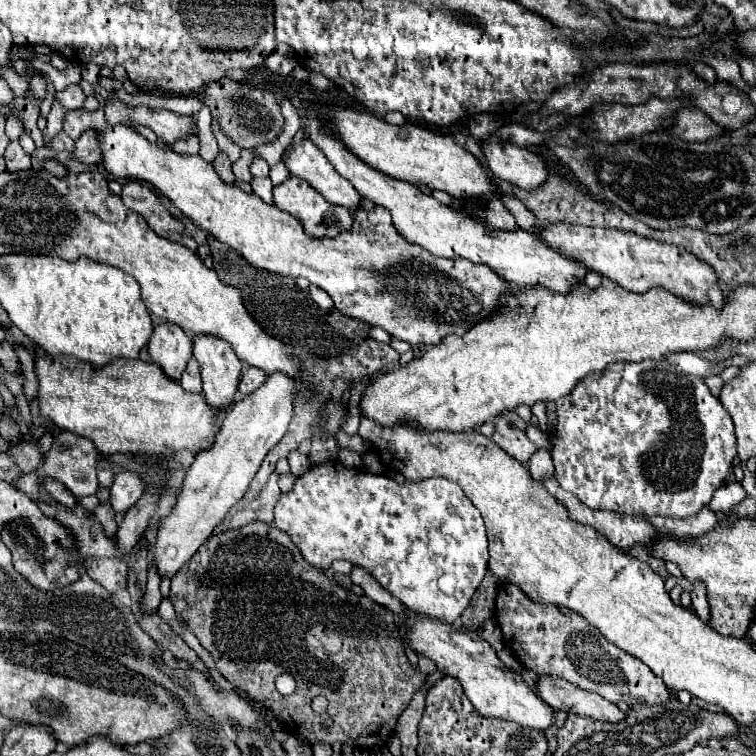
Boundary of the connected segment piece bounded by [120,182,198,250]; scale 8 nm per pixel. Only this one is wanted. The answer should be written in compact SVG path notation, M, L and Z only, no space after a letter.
M126 182L120 196L130 210L134 210L146 218L148 226L158 236L170 238L172 242L182 242L190 250L198 248L194 238L186 234L184 224L164 208L158 194L150 186L146 186L144 182Z

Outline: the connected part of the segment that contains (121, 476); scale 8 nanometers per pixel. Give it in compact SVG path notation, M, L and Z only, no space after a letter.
M118 472L114 478L114 484L110 488L110 502L116 514L124 514L128 508L132 508L140 496L142 490L142 478L138 478L136 472Z

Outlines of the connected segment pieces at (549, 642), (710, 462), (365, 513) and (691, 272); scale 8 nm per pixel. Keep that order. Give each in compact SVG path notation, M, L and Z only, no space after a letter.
M512 586L512 590L498 592L494 616L502 628L506 646L514 650L518 660L536 674L560 676L584 690L600 694L614 704L620 700L626 704L666 704L670 700L664 682L654 676L644 662L606 642L606 638L602 638L594 626L588 626L588 622L572 610L530 602L522 590Z
M642 360L642 362L614 362L606 366L602 372L588 374L580 384L574 386L574 390L566 396L564 404L556 412L558 422L552 432L552 460L556 468L556 478L560 486L572 494L576 494L586 506L598 508L598 510L614 510L628 516L670 516L670 518L686 518L696 512L700 512L710 500L712 494L724 484L724 480L730 474L730 466L736 456L736 436L734 436L734 424L728 412L722 408L720 400L710 394L708 386L698 376L688 376L678 372L668 362L654 362L654 360Z
M320 462L296 478L292 492L280 496L274 514L274 524L292 538L304 560L312 566L328 570L334 560L348 560L354 566L366 568L412 614L438 618L448 624L456 622L462 610L470 606L470 598L488 568L488 540L482 516L462 488L446 478L398 484L392 478L362 468L346 468L340 462Z
M538 224L542 234L540 238L550 244L552 248L556 248L558 252L562 252L564 256L582 262L588 270L596 270L602 276L610 278L612 282L616 282L618 286L632 290L636 294L644 294L652 288L662 288L668 290L670 294L682 298L684 302L690 302L694 306L714 306L720 308L726 304L726 294L718 282L718 276L714 272L714 268L710 264L706 264L704 260L696 258L694 254L690 254L686 248L674 246L674 244L666 244L666 242L658 242L652 238L642 238L634 232L624 232L624 230L614 230L614 228L592 228L592 226L570 226L570 224Z

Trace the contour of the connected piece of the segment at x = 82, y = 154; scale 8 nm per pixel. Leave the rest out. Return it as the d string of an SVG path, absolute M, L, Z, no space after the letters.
M82 134L76 140L74 156L86 164L100 164L102 162L102 150L98 150L98 134Z

